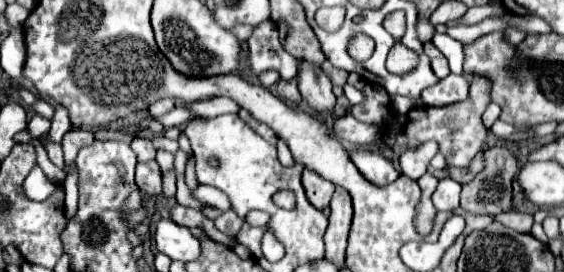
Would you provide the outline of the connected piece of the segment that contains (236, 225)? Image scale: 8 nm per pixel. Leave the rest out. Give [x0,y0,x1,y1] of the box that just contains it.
[215,209,243,237]

